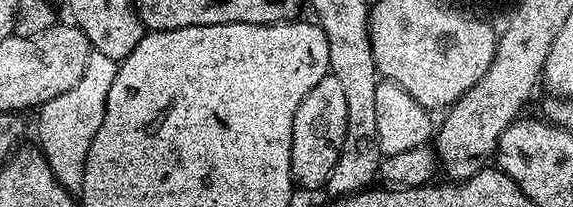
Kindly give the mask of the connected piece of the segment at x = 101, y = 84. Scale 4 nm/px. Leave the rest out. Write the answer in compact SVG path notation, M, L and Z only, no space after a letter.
M92 52L81 80L70 91L65 91L65 95L57 95L57 99L49 99L38 106L39 143L58 180L72 191L82 190L89 147L101 127L101 119L105 119L105 107L118 70L118 64L109 59L109 55Z

